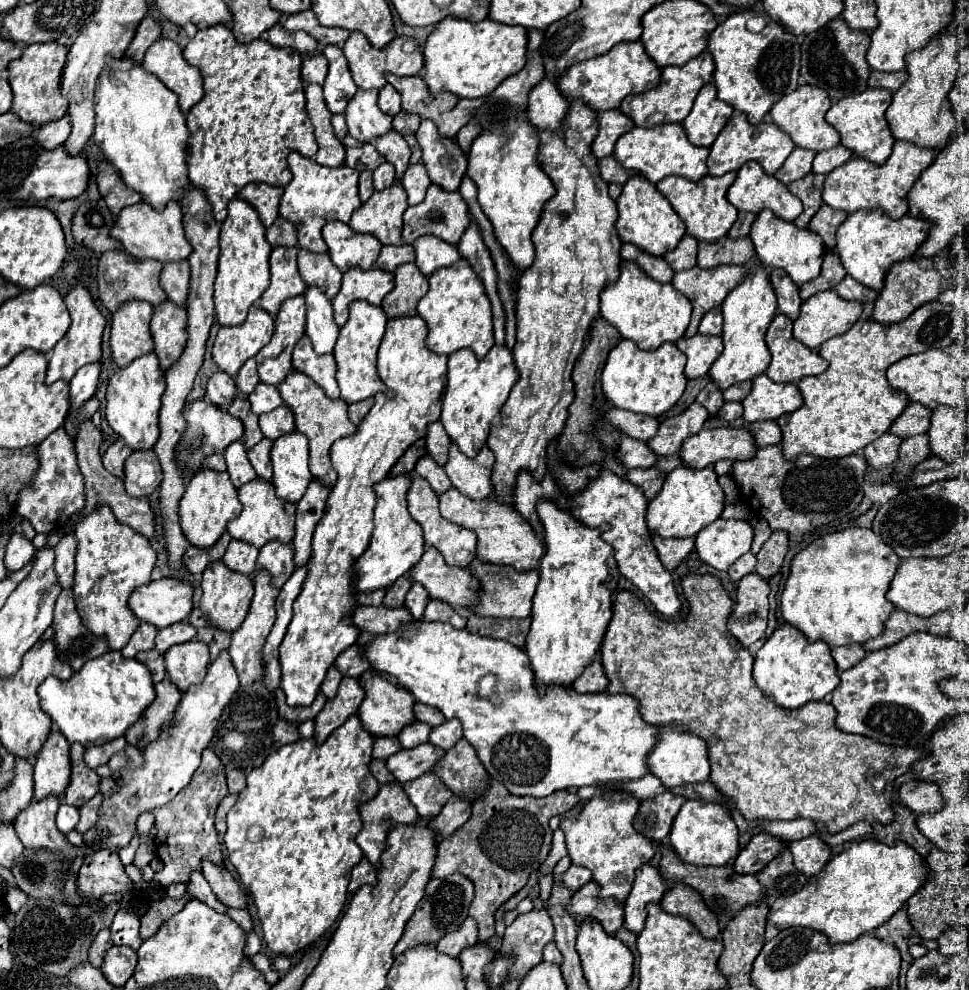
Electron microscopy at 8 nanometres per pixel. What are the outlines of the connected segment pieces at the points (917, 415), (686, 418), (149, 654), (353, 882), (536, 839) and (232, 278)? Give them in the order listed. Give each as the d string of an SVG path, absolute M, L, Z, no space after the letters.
M908 403L908 407L902 411L902 415L892 423L892 433L904 437L912 437L918 433L926 433L930 429L930 417L932 411L920 403Z
M692 403L686 411L680 415L668 417L664 423L660 423L658 433L646 441L646 445L660 457L660 455L672 455L678 453L682 441L694 433L698 433L708 419L708 411L700 407L700 403Z
M150 649L150 651L140 651L136 655L138 661L142 661L150 671L152 671L152 679L154 683L160 683L164 677L166 677L166 669L164 669L164 655L156 649Z
M364 857L364 859L352 869L352 877L350 877L348 891L354 893L354 891L358 891L362 885L366 885L366 883L370 883L370 885L376 883L376 869L374 869L374 865Z
M490 779L490 787L472 807L472 817L458 831L454 831L448 839L440 841L432 877L446 877L446 875L452 875L452 873L462 873L474 883L476 895L470 903L468 915L478 921L480 941L494 937L494 911L500 905L504 905L512 895L516 895L528 883L530 873L544 863L544 859L550 851L550 845L552 845L552 829L548 827L550 817L570 811L576 803L578 803L578 797L568 793L568 791L556 791L556 793L542 797L542 799L516 797L502 783L498 783L496 779Z
M232 199L232 203L228 203L228 217L220 227L220 259L214 285L216 319L220 325L228 327L242 325L248 309L266 291L270 283L270 271L268 271L270 251L272 245L266 241L266 229L260 223L256 211L248 203Z

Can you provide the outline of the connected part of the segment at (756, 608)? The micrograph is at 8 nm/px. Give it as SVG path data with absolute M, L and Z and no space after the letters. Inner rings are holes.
M756 573L746 575L738 583L734 609L728 617L728 631L744 647L750 647L766 633L768 593L770 593L768 581Z

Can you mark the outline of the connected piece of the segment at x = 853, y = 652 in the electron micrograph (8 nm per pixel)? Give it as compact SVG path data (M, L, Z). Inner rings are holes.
M850 643L850 645L842 645L842 647L834 647L832 657L838 665L838 671L846 671L848 667L856 665L864 657L864 649L860 643Z

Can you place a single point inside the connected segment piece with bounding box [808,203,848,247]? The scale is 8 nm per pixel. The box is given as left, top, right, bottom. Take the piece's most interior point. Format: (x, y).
(826, 220)

